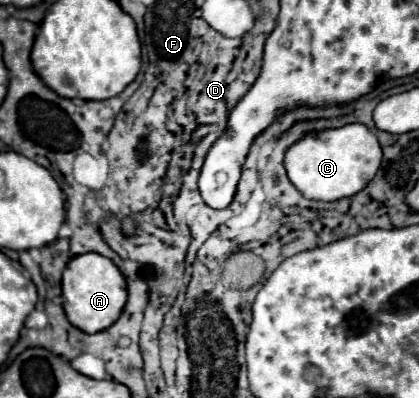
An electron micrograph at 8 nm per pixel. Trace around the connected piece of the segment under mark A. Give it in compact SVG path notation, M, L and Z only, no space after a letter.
M96 252L74 256L68 262L62 276L61 288L65 300L63 308L70 324L74 324L86 334L96 334L112 326L112 322L120 318L122 308L126 304L126 280L122 272L110 258L100 256Z

